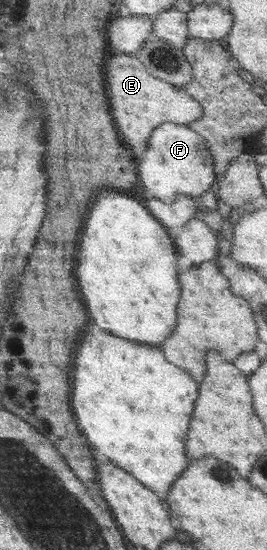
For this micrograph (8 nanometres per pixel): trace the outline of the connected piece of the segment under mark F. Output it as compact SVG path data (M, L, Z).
M166 122L153 133L149 148L139 154L141 166L140 181L147 188L149 195L164 200L169 204L178 201L181 194L200 200L218 182L216 159L208 139L191 126Z

